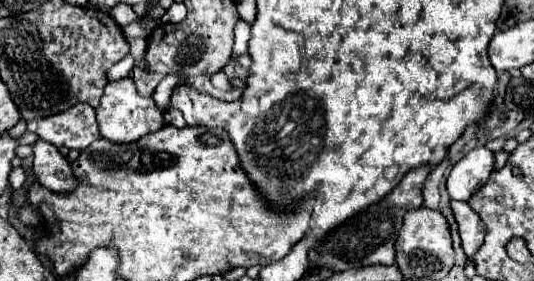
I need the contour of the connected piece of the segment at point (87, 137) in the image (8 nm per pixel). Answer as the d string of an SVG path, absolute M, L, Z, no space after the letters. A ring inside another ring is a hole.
M78 103L62 113L56 113L54 117L28 121L28 131L36 133L40 139L46 139L56 147L78 151L100 139L96 111L86 103Z

